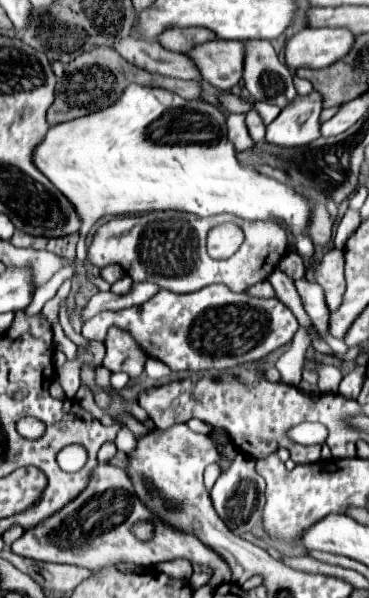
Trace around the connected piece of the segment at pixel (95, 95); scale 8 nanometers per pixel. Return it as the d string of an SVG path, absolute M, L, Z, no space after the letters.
M94 46L92 50L82 52L80 56L76 56L74 60L68 62L64 78L56 84L54 102L48 108L48 124L54 126L60 122L74 120L74 118L98 112L102 108L108 108L110 104L114 104L122 96L126 86L130 86L132 82L142 84L142 86L160 86L160 88L176 92L182 98L200 98L200 82L198 80L194 82L194 80L178 80L178 78L150 74L146 70L138 70L136 66L130 66L130 62L126 62L112 48Z

